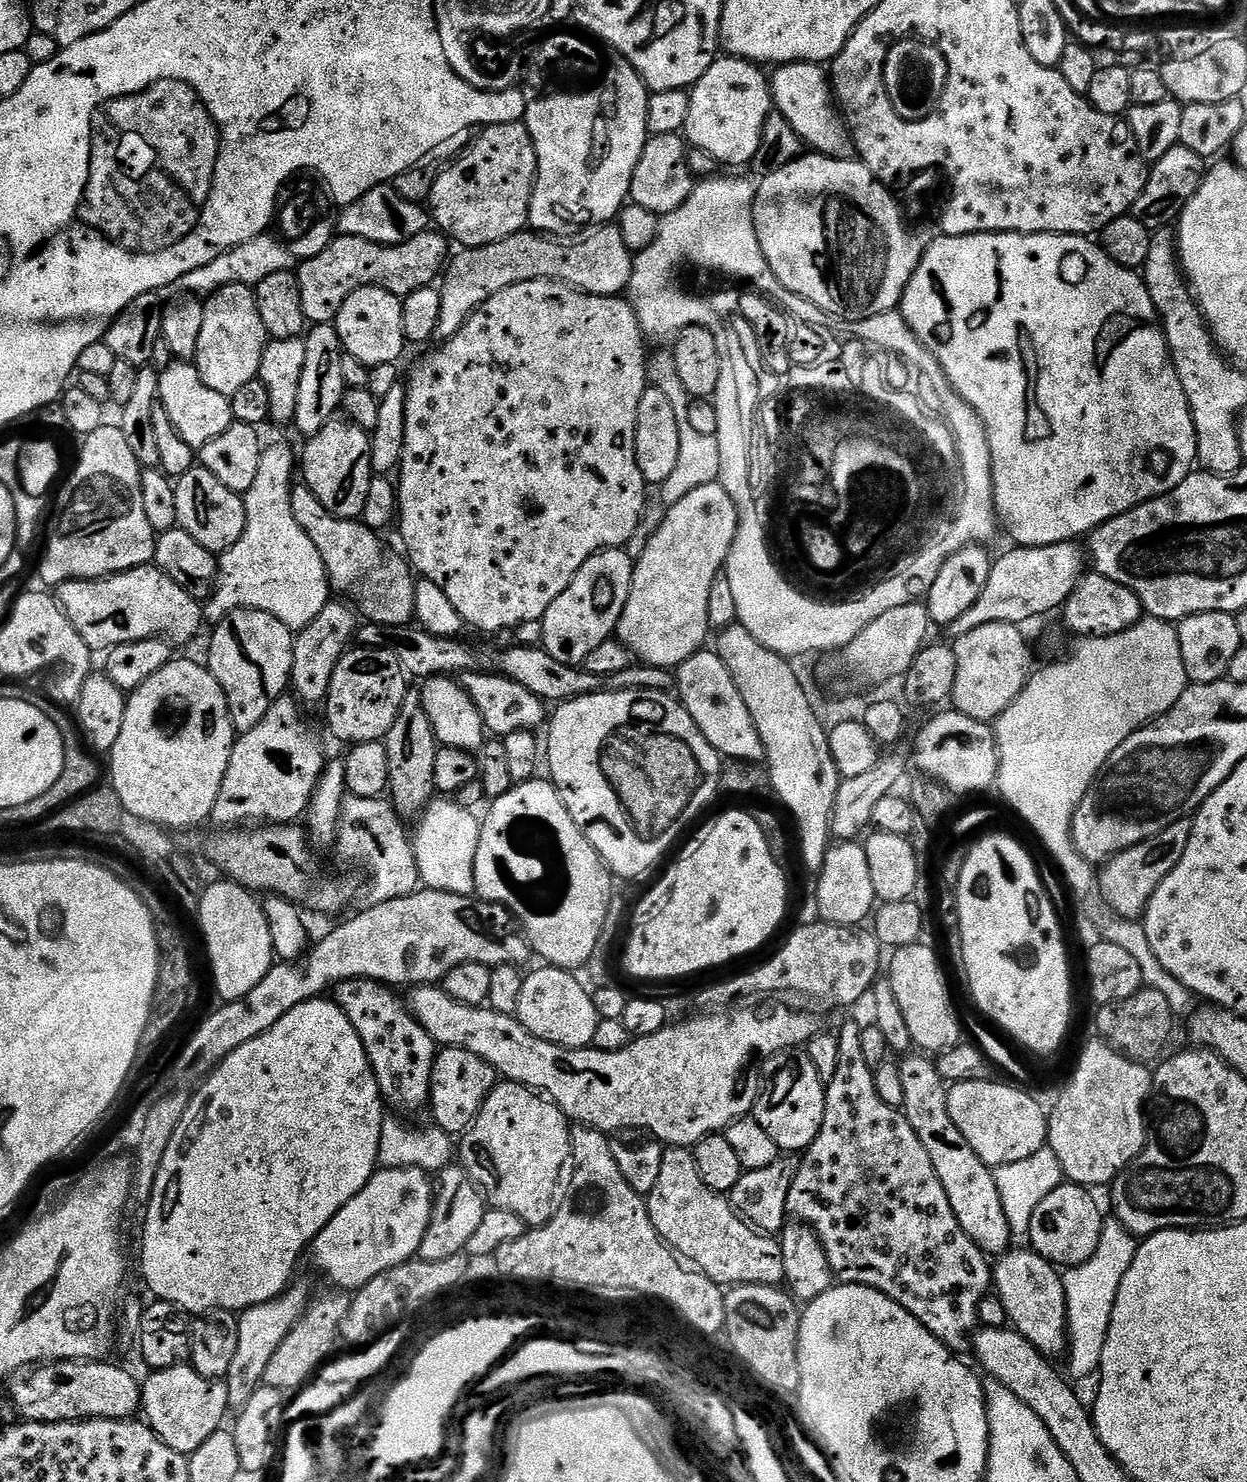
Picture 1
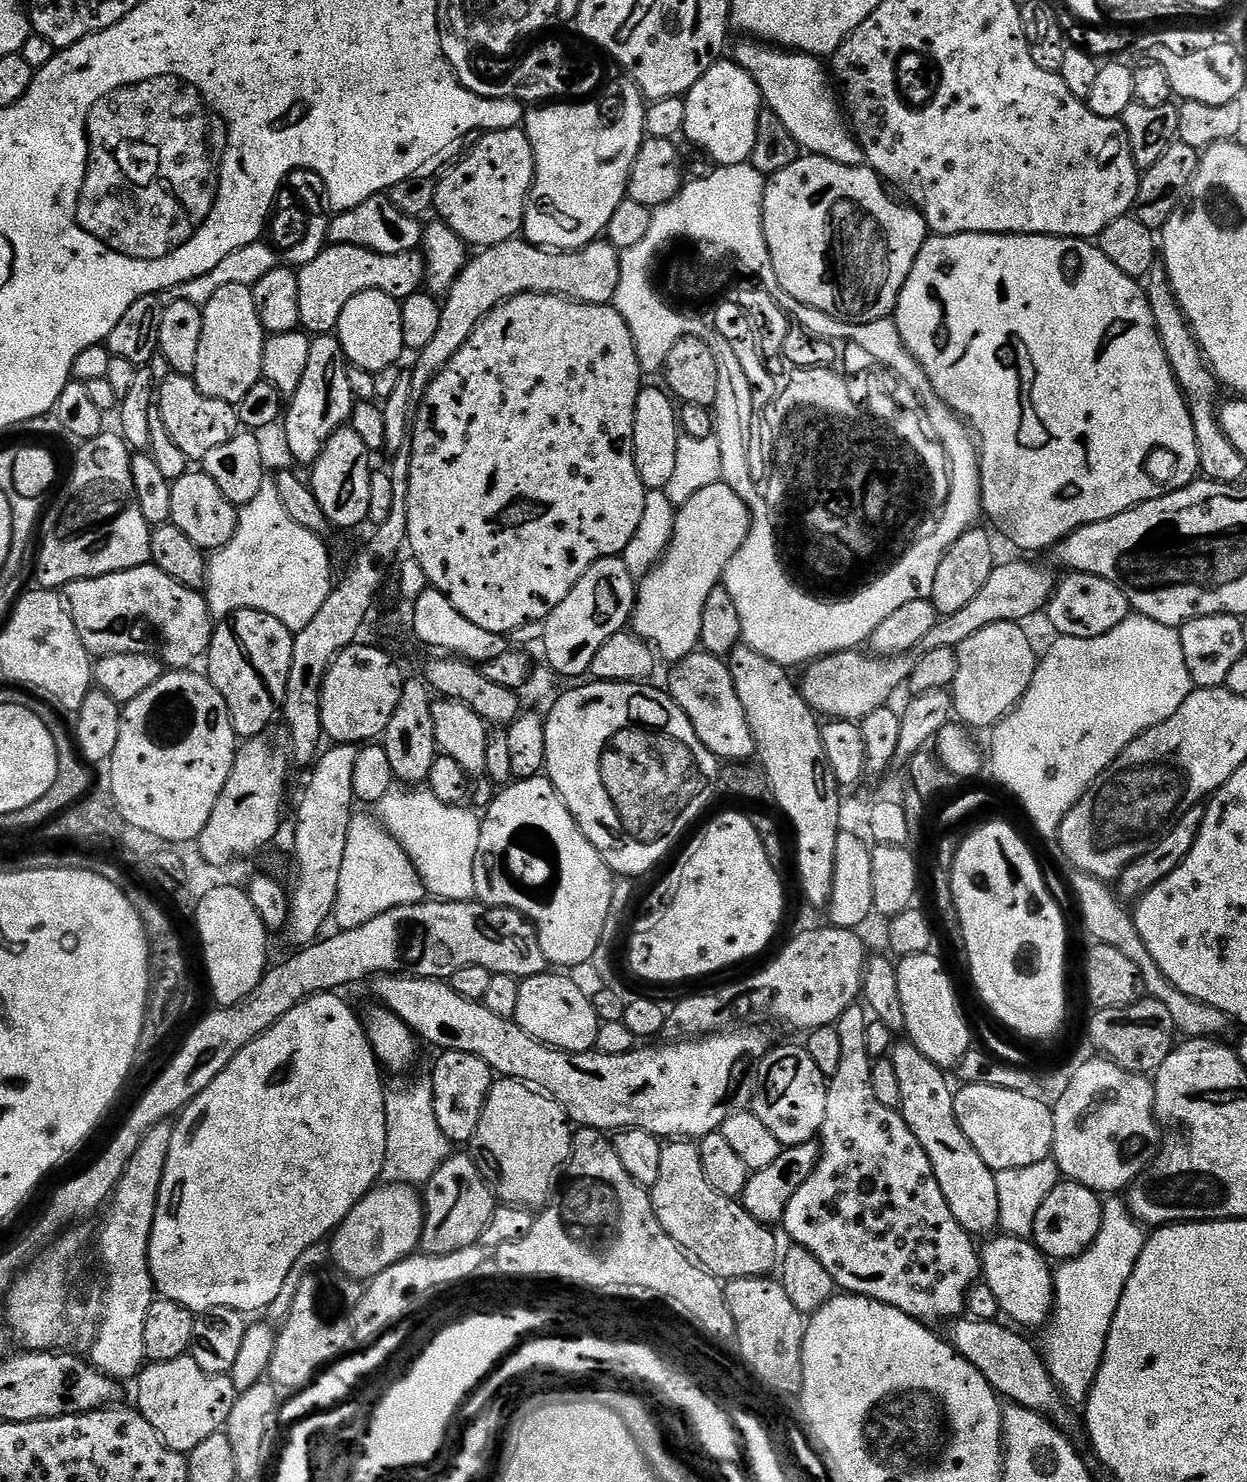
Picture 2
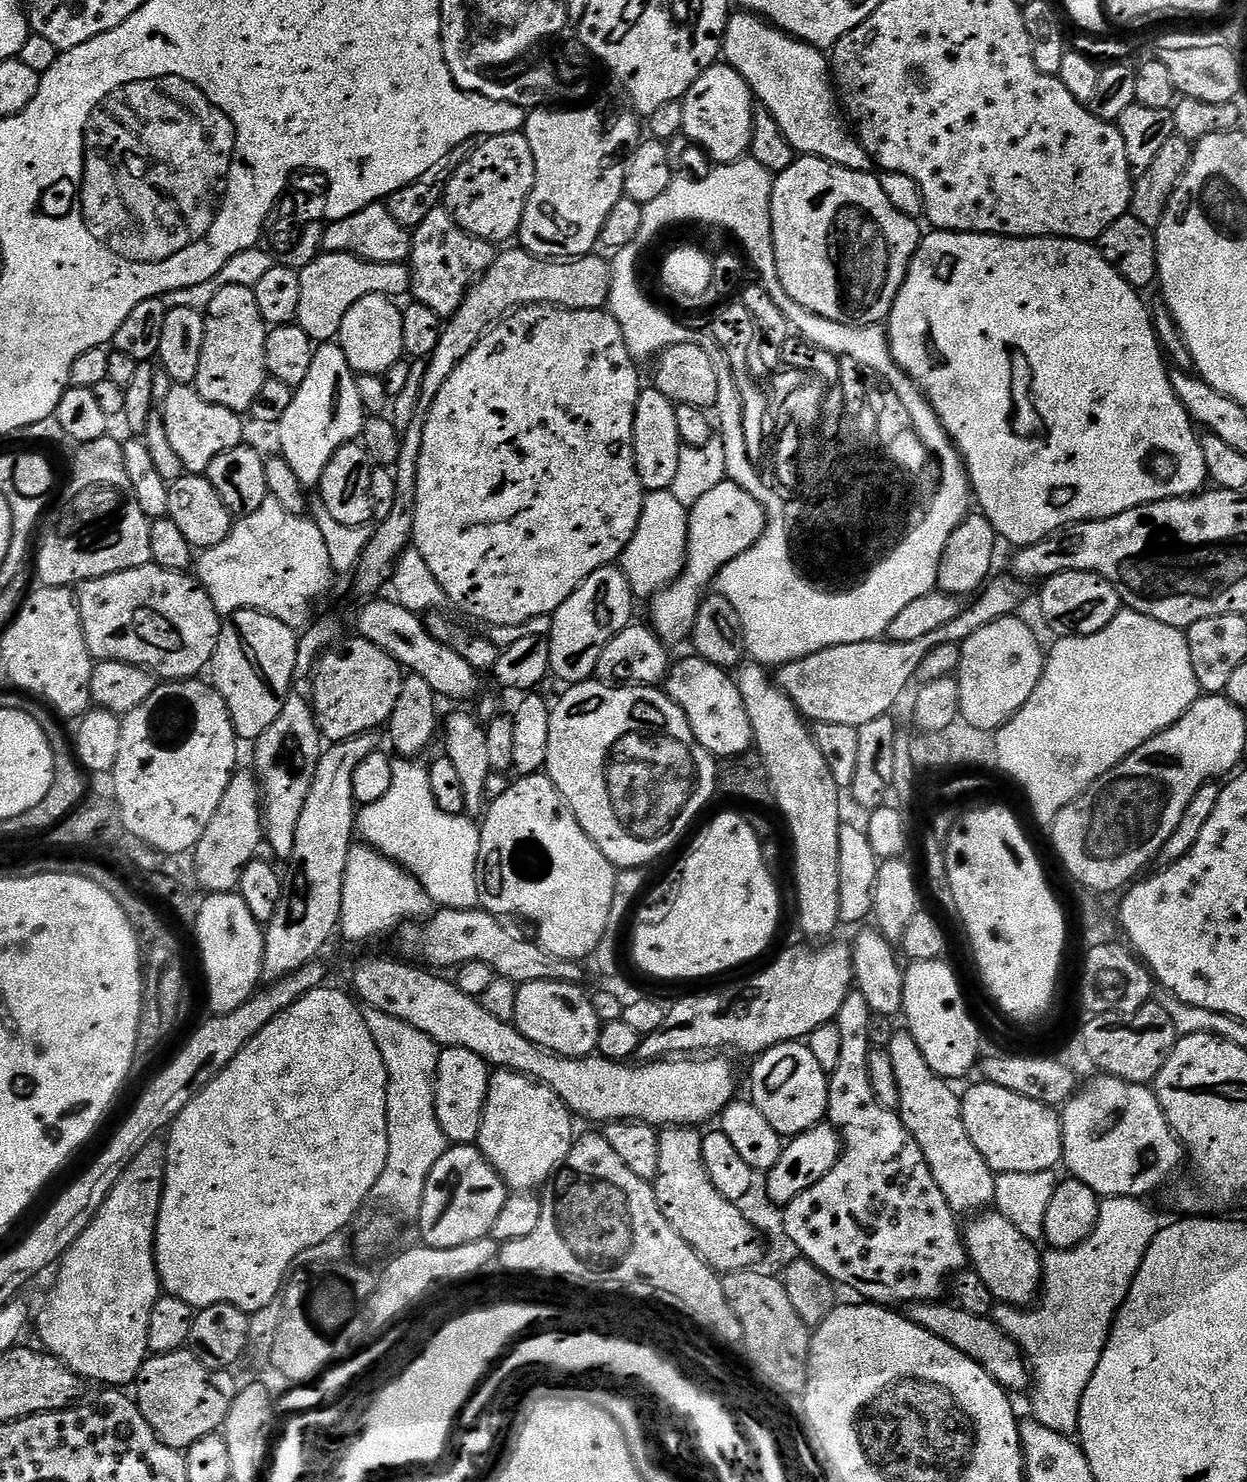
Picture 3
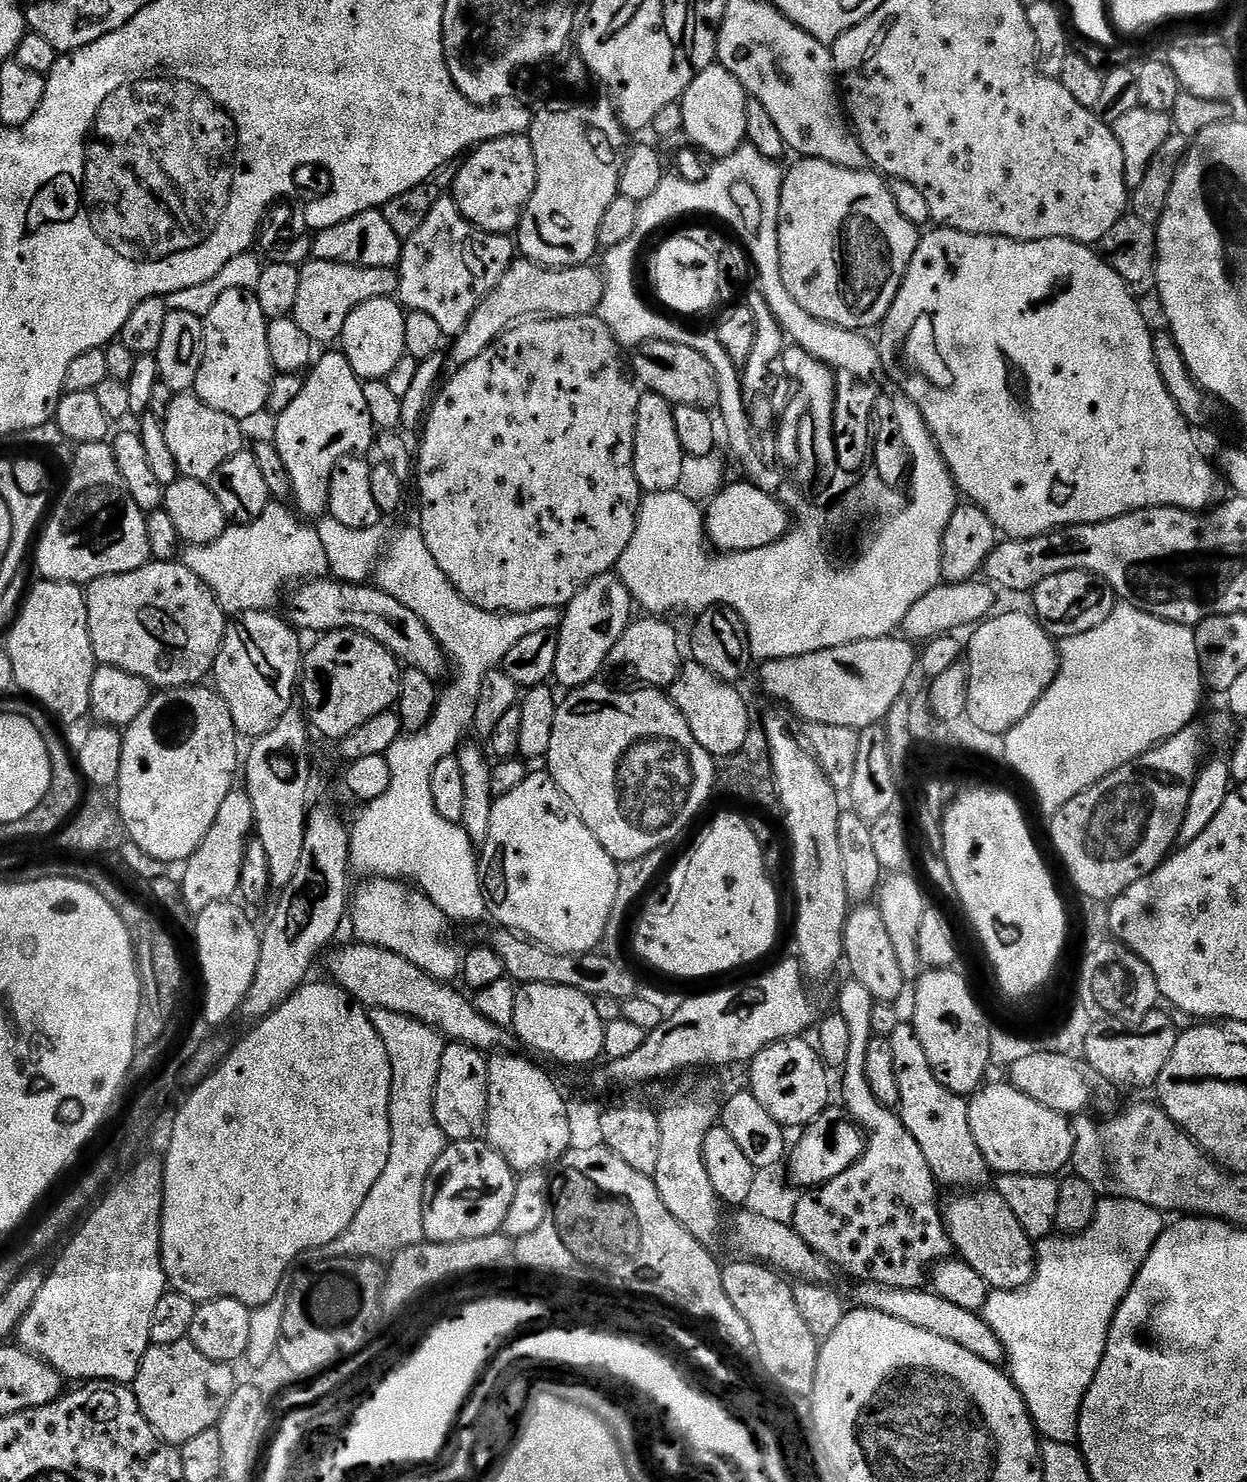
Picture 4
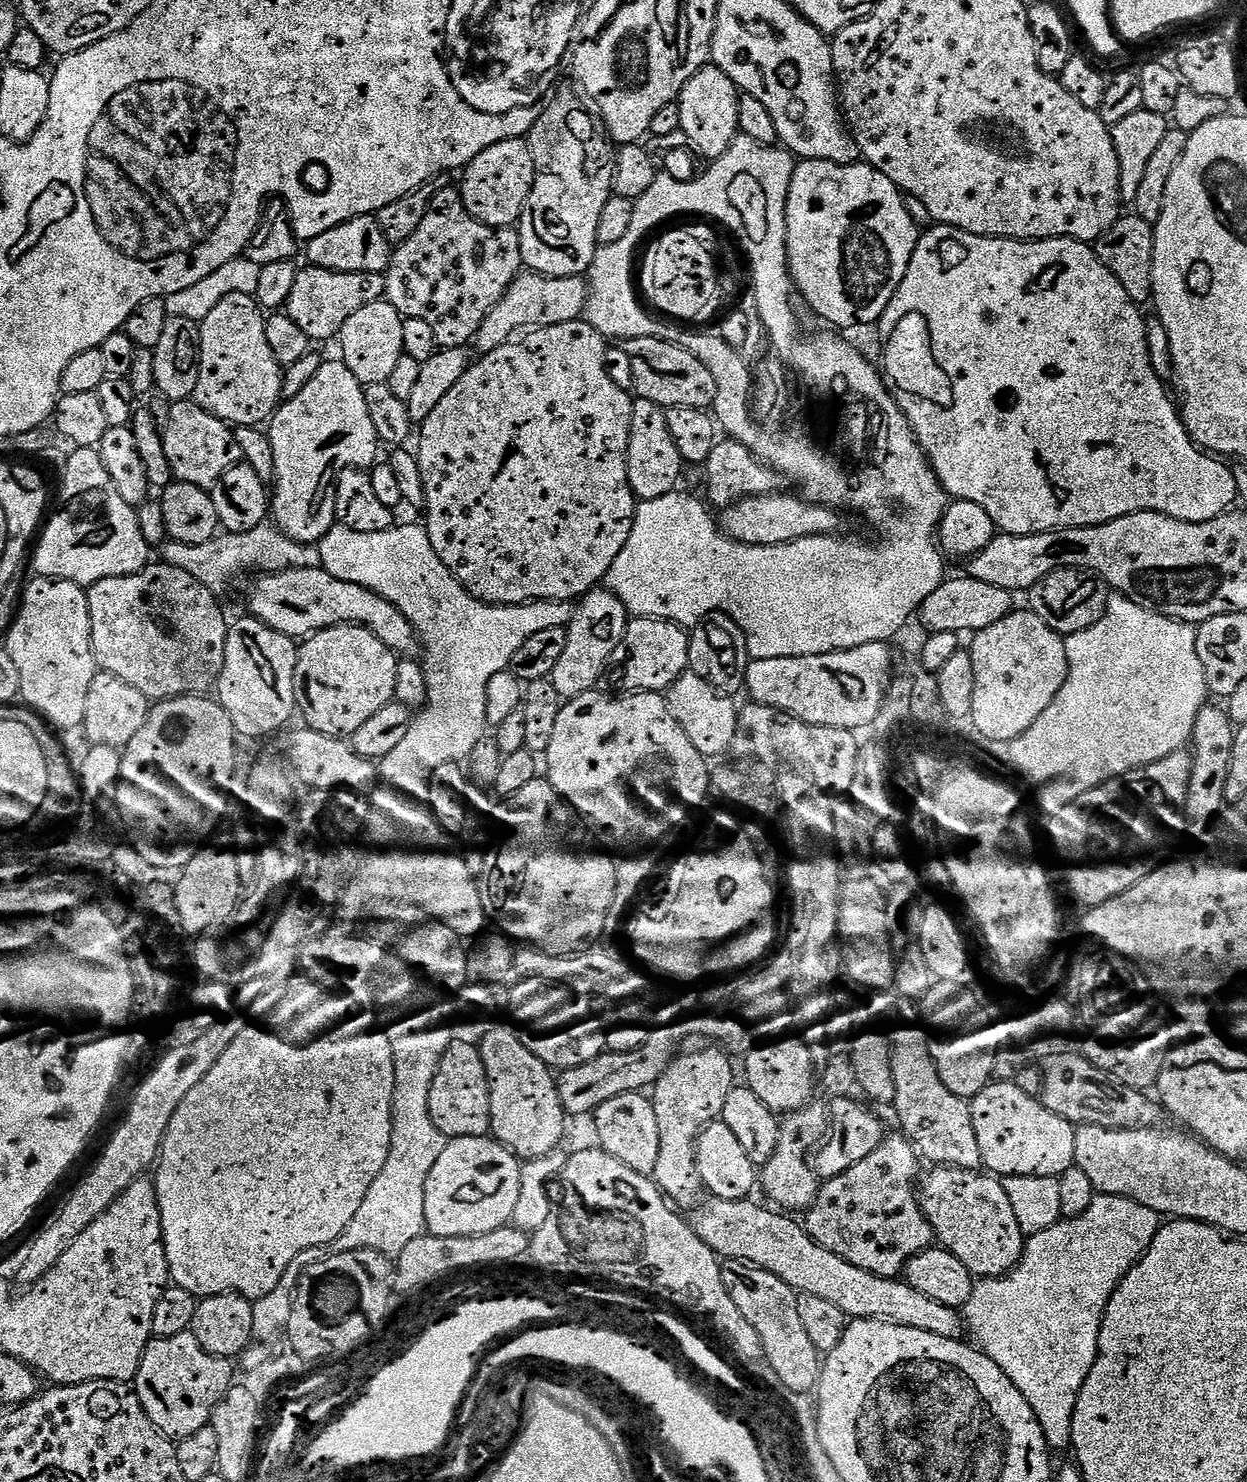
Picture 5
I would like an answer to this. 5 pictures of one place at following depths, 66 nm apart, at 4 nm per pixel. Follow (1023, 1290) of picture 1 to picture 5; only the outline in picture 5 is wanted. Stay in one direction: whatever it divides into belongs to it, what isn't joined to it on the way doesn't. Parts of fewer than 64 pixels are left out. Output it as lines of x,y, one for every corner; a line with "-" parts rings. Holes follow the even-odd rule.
936,1166
928,1171
919,1181
918,1199
925,1218
932,1223
932,1234
939,1247
961,1260
973,1277
1007,1276
1024,1257
1026,1237
1018,1226
1018,1218
1014,1218
1003,1183
971,1168

